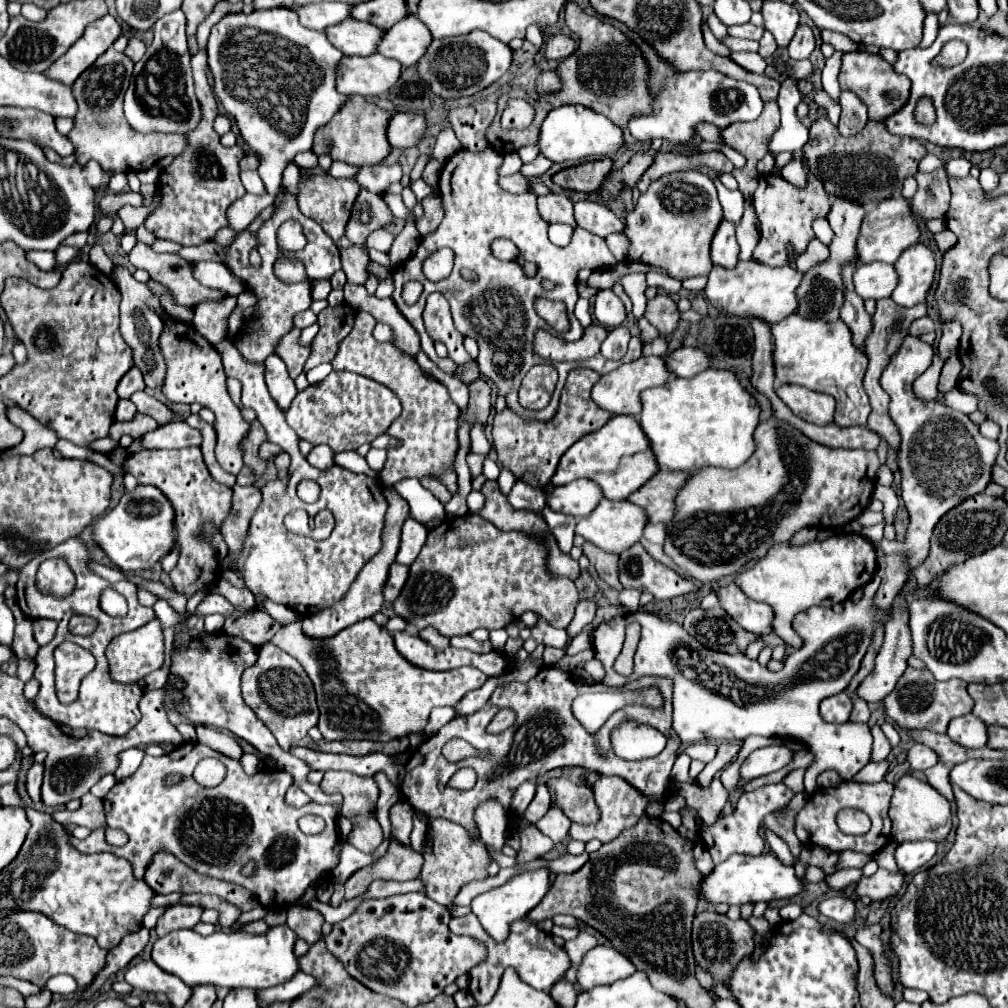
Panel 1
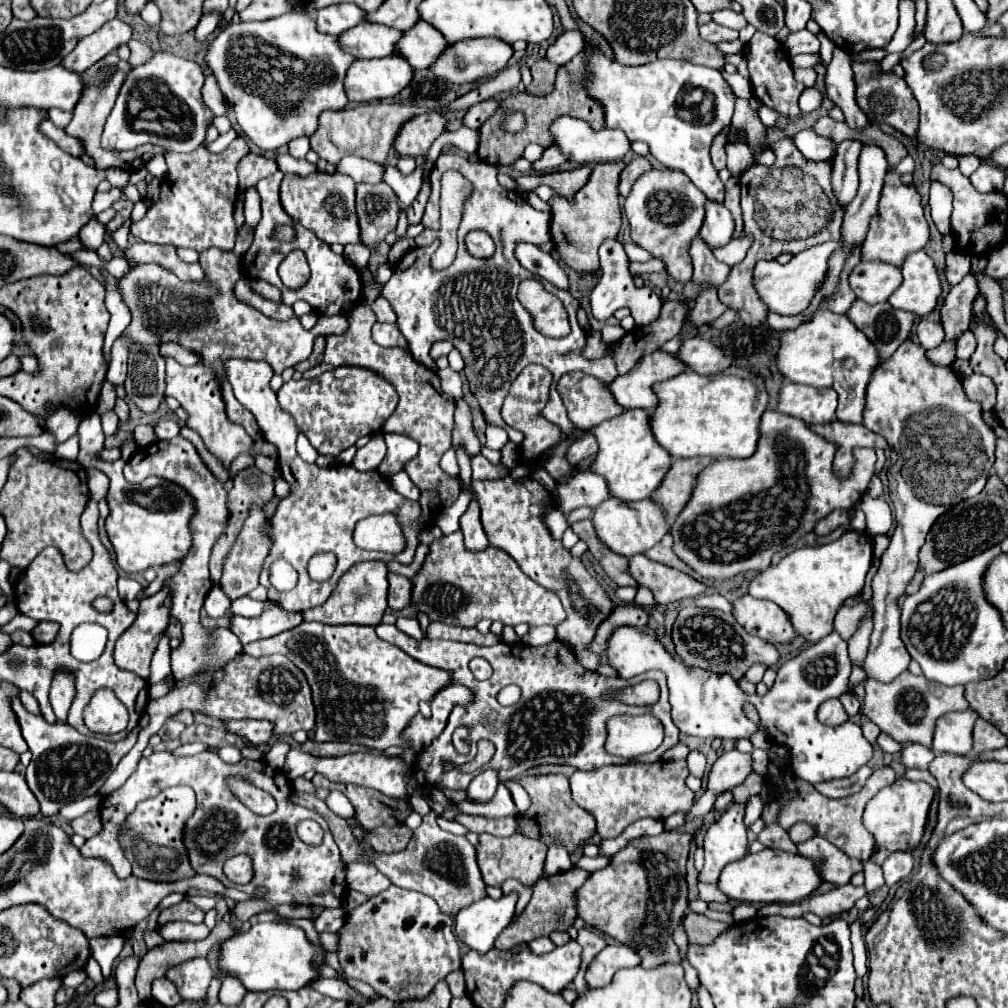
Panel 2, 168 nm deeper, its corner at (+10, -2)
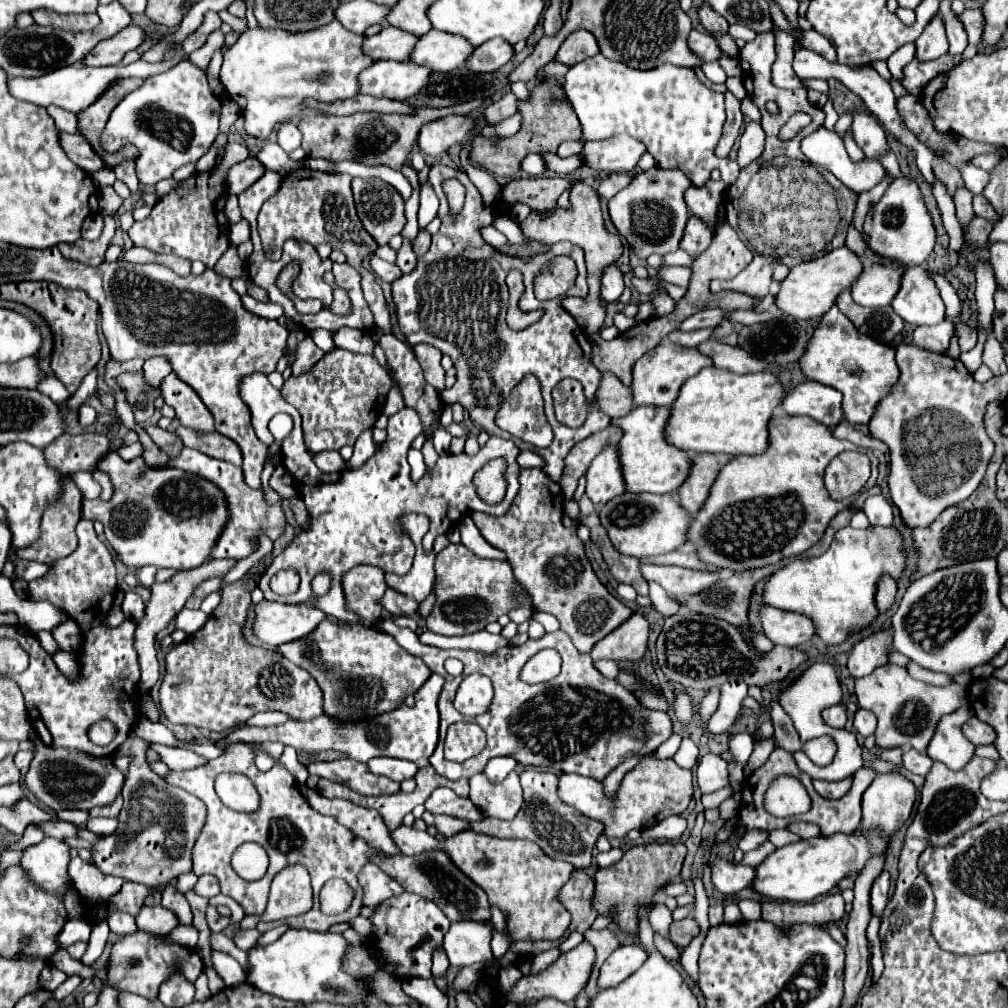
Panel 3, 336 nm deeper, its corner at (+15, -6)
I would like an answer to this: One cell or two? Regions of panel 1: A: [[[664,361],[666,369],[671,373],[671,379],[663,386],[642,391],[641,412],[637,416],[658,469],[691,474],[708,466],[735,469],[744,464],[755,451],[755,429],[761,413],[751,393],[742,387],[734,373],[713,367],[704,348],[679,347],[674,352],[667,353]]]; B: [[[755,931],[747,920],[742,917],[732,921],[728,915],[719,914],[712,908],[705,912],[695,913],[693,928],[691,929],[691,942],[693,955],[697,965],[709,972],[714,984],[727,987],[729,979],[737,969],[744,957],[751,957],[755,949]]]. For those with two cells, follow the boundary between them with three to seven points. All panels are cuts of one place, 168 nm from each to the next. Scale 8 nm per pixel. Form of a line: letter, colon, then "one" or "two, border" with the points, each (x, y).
A: two, border (711, 366), (690, 377), (671, 377)
B: one

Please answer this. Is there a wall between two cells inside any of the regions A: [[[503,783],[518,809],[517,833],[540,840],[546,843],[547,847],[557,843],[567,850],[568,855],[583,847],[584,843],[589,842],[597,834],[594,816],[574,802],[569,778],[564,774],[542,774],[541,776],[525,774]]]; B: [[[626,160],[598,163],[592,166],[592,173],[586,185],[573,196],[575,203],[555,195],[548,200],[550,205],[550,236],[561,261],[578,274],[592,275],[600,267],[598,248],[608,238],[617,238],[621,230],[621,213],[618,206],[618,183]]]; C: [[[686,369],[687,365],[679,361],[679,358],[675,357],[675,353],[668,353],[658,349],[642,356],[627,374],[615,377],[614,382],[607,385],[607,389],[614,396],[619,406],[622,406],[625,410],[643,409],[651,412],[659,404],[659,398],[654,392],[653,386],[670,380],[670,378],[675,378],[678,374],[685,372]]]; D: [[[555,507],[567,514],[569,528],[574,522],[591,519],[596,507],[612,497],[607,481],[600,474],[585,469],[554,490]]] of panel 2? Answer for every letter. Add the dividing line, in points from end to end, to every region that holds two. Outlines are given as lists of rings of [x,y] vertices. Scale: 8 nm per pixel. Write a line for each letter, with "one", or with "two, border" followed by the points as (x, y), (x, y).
A: two, border (518, 778), (519, 783), (526, 791), (530, 800), (525, 811), (518, 813)
B: one
C: one
D: two, border (594, 509), (587, 505), (580, 505), (567, 514)

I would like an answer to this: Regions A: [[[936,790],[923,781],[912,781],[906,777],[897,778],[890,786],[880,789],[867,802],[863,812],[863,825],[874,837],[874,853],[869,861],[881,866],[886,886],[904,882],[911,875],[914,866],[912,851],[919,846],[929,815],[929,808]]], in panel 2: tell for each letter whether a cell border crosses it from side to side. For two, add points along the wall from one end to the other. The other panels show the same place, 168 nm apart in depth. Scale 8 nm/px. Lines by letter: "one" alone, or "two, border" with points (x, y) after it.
A: two, border (910, 853), (908, 851), (896, 851), (881, 865)

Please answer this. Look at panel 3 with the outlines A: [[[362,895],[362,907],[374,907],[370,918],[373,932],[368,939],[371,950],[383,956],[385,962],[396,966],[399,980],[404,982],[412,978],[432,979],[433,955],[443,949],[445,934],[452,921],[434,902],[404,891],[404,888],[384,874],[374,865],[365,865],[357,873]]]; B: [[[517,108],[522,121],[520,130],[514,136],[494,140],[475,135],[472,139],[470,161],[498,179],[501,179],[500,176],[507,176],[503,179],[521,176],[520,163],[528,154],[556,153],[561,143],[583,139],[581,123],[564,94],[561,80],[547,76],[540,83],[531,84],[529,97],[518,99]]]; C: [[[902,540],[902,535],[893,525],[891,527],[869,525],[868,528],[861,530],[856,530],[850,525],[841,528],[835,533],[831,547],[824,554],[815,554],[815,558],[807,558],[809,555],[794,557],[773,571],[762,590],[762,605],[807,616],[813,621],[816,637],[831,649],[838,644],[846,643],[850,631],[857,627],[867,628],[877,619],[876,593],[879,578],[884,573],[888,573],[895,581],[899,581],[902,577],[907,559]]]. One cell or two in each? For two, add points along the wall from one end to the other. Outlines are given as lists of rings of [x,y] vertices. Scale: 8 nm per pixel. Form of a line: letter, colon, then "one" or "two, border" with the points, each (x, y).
A: two, border (403, 892), (387, 896), (374, 907)
B: one
C: one

